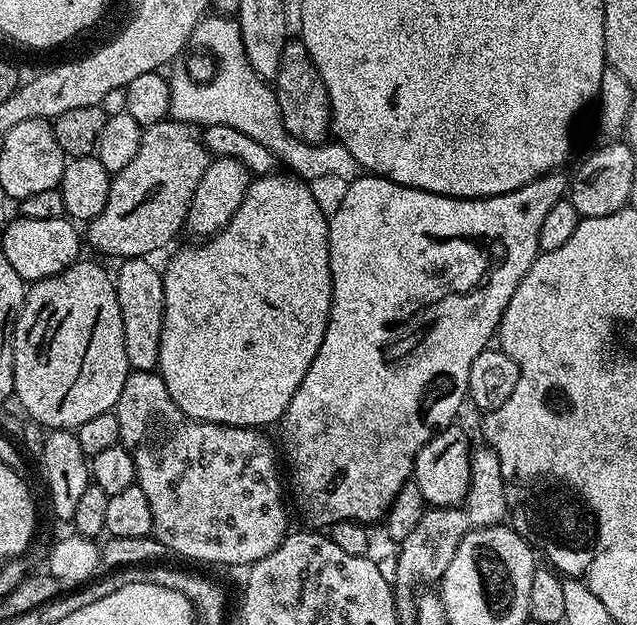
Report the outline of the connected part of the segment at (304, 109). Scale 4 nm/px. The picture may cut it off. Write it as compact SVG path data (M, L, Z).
M287 39L276 77L276 95L284 126L296 138L306 140L310 144L321 144L331 135L328 90L301 39Z

